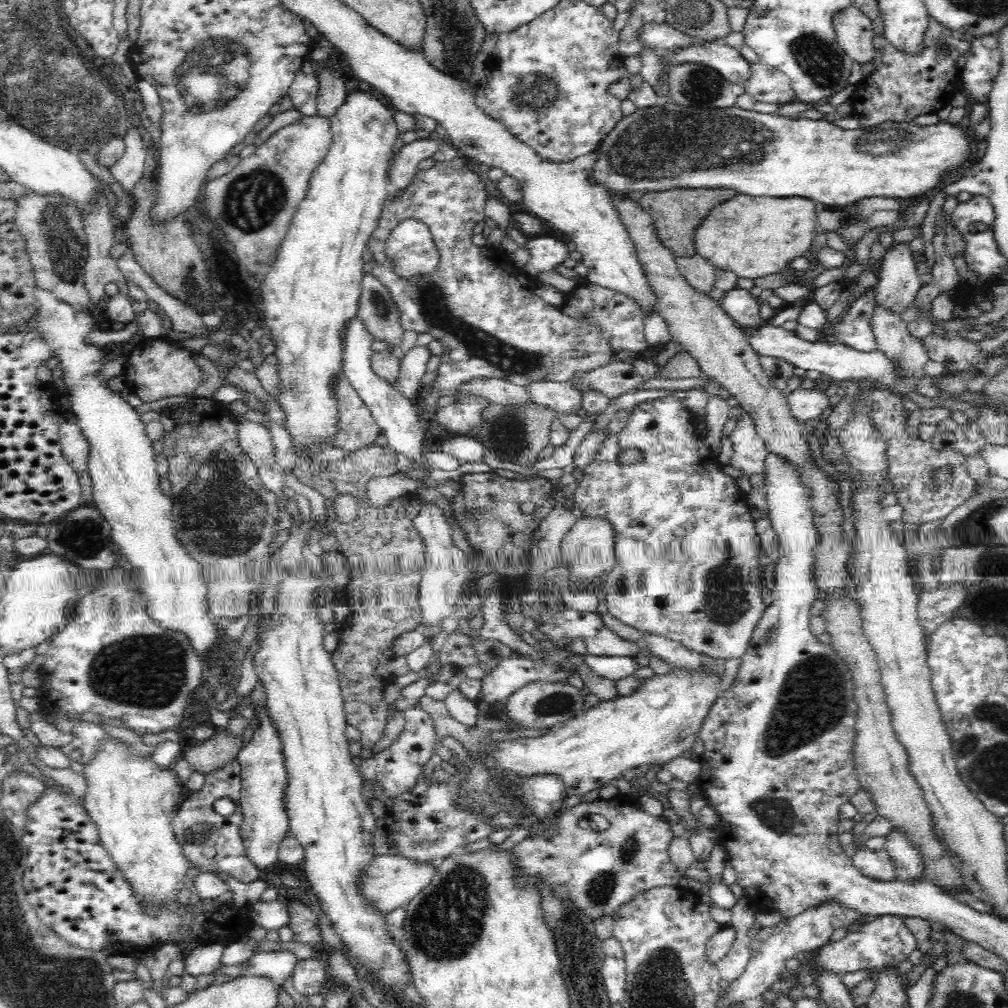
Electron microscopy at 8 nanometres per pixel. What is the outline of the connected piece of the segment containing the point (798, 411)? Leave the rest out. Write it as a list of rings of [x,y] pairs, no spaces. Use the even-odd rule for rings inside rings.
[[[798,389],[786,393],[787,404],[798,424],[820,417],[829,406],[829,397],[819,389]]]

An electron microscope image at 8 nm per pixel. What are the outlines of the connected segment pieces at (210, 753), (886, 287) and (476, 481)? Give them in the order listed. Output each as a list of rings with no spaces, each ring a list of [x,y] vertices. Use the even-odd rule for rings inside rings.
[[[217,730],[210,740],[200,742],[188,750],[182,758],[188,762],[192,772],[209,775],[236,760],[242,748],[243,737],[235,739],[233,740],[228,733]]]
[[[894,243],[884,253],[880,278],[875,286],[875,310],[884,309],[898,315],[902,310],[910,308],[922,282],[917,274],[916,254],[908,244]]]
[[[492,470],[486,473],[468,473],[458,481],[462,484],[462,489],[453,498],[451,509],[458,515],[458,525],[465,533],[467,542],[473,548],[478,548],[489,565],[501,576],[523,575],[530,564],[534,531],[558,503],[560,484],[540,476],[529,480],[506,479]],[[525,502],[534,504],[532,513],[522,513],[520,506]]]

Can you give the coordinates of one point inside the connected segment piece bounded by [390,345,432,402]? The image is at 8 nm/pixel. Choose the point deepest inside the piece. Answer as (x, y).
(412, 367)

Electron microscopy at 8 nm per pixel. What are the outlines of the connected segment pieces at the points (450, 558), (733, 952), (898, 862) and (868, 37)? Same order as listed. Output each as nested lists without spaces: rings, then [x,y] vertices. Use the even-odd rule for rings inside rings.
[[[420,500],[420,512],[413,520],[413,527],[418,531],[420,540],[424,543],[424,564],[419,581],[419,604],[422,610],[423,624],[426,626],[441,626],[446,617],[453,616],[460,602],[462,585],[469,576],[466,554],[452,541],[451,526],[446,520],[442,508]]]
[[[738,930],[726,956],[714,963],[720,973],[721,980],[732,982],[744,972],[746,963],[750,958],[751,939],[752,935],[746,936],[746,930]]]
[[[891,830],[885,842],[885,850],[893,860],[895,878],[914,883],[921,880],[920,855],[916,854],[912,843],[908,843],[906,835]]]
[[[850,5],[846,10],[836,12],[832,24],[837,43],[853,62],[861,65],[874,60],[876,34],[872,21],[861,10]]]

